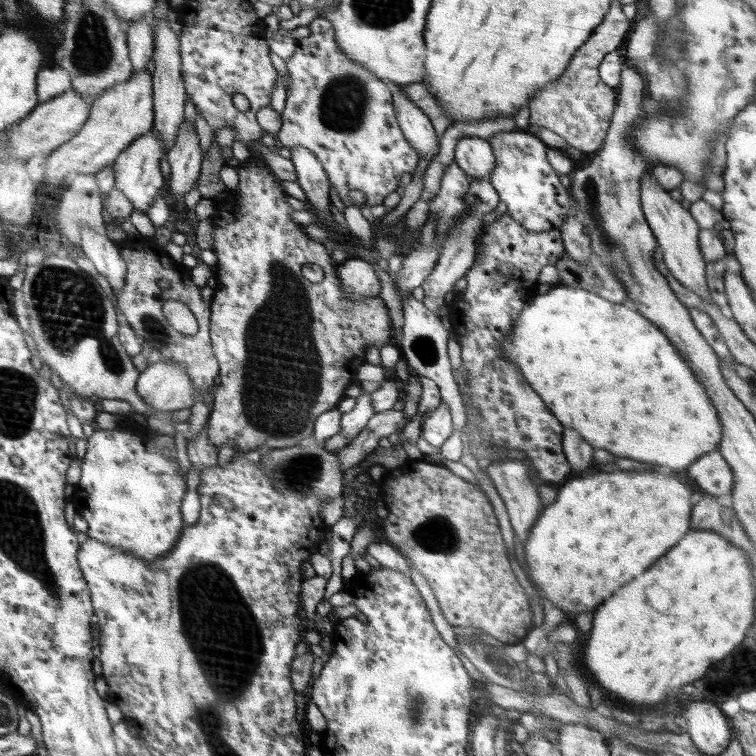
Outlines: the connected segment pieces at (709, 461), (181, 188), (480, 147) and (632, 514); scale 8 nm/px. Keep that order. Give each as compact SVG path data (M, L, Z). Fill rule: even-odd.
M717 450L698 458L698 462L690 466L688 476L704 490L704 494L732 494L733 486L736 484L732 467Z
M183 121L174 147L167 155L173 171L170 194L176 202L180 202L187 192L196 187L204 160L196 129L190 123Z
M464 136L456 143L455 160L469 179L490 178L494 171L494 154L487 139Z
M668 468L574 478L554 498L530 529L524 558L529 580L572 619L606 602L682 540L690 528L692 488L674 478Z

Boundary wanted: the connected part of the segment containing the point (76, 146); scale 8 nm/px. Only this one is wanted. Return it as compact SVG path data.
M145 68L145 70L134 72L126 82L121 82L121 84L113 86L113 88L108 88L101 94L101 97L92 102L92 112L89 114L89 120L85 122L84 128L76 136L72 137L69 142L58 146L58 149L55 149L52 155L48 156L44 176L38 182L38 190L48 192L56 190L68 174L73 175L73 171L76 171L77 175L96 175L102 169L110 167L116 161L116 158L122 154L122 150L128 149L137 138L142 137L151 128L153 128L153 78Z

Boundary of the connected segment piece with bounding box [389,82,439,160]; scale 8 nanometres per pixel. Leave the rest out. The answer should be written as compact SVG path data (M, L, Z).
M389 83L395 117L410 147L416 150L420 159L434 159L439 144L431 120L405 94L402 85Z

